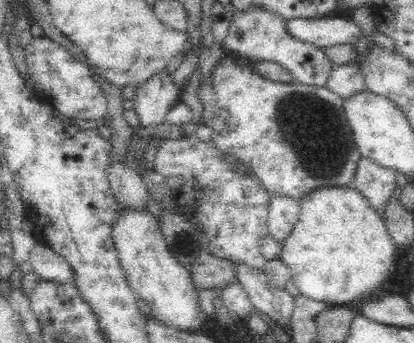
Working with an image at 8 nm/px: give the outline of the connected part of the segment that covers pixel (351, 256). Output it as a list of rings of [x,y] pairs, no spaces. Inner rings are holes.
[[[325,187],[310,192],[300,200],[298,221],[291,236],[285,240],[279,258],[290,270],[290,280],[299,294],[325,303],[327,306],[345,305],[356,308],[369,297],[382,292],[383,282],[395,266],[396,245],[392,242],[383,219],[369,205],[369,201],[351,187]]]

